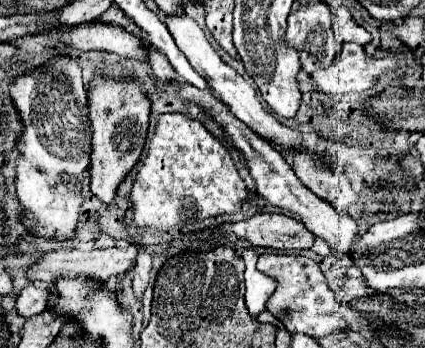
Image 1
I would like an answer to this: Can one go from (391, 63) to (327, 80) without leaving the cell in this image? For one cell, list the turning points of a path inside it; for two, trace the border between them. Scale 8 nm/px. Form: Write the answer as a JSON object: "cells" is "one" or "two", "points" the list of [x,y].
{"cells":"one","points":[[367,77],[343,88]]}

